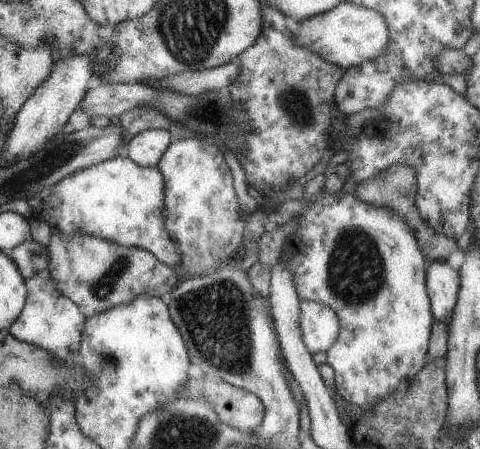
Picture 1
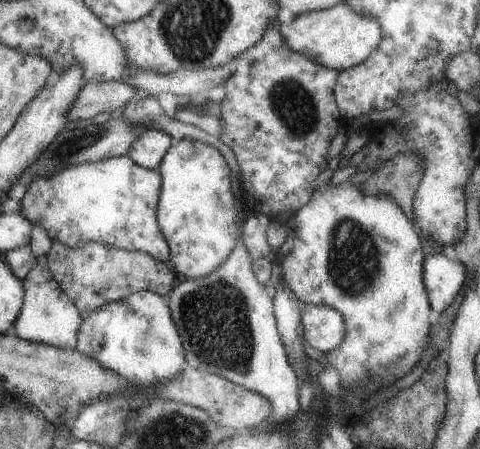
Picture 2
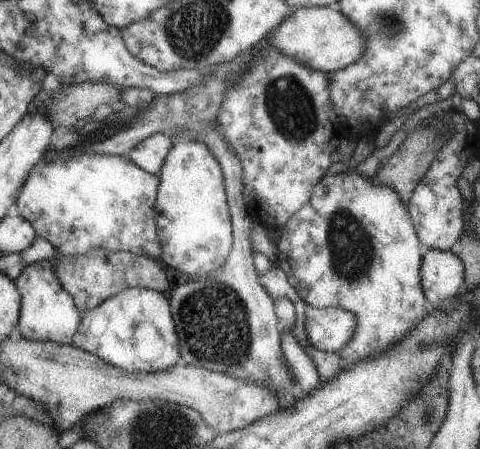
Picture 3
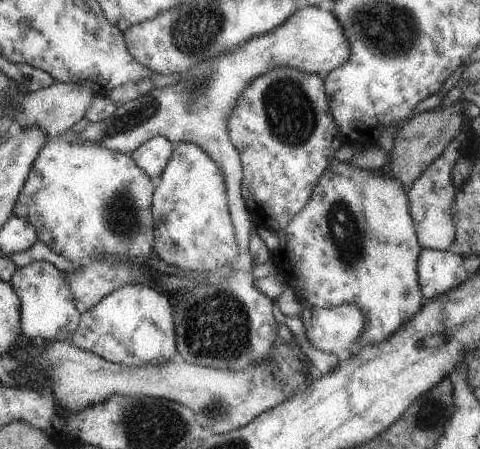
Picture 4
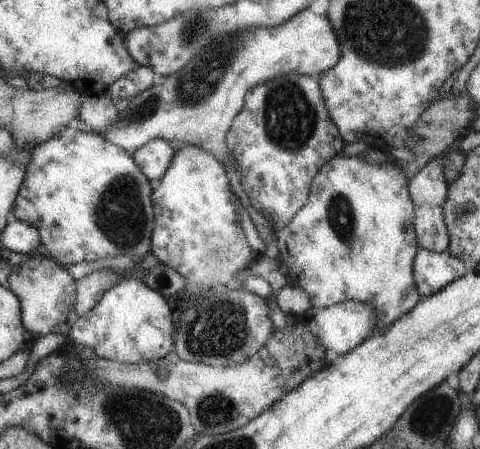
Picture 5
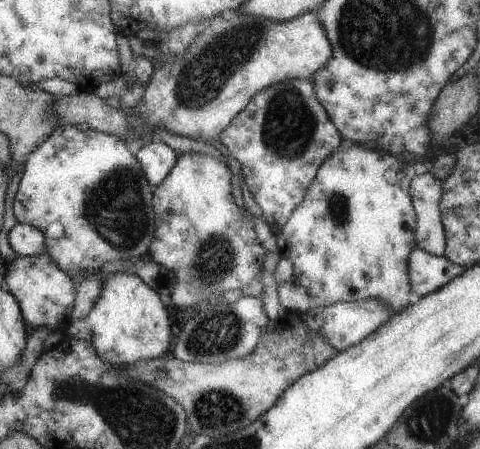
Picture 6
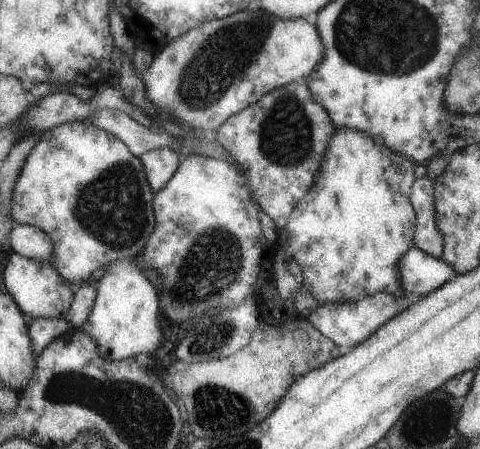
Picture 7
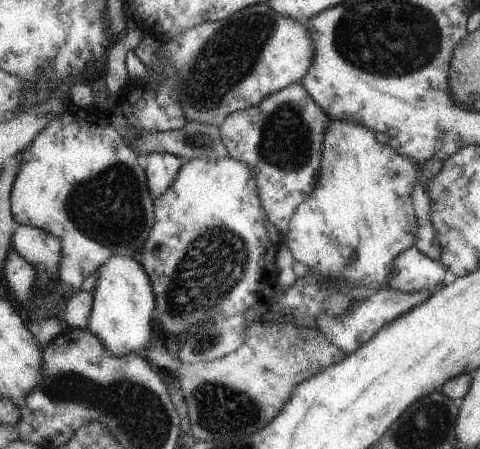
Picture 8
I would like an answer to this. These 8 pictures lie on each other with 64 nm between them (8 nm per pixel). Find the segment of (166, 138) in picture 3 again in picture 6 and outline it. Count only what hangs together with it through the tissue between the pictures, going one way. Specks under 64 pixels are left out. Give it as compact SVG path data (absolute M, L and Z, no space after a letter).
M158 138L133 153L153 188L164 182L164 178L168 177L178 162L178 154Z

